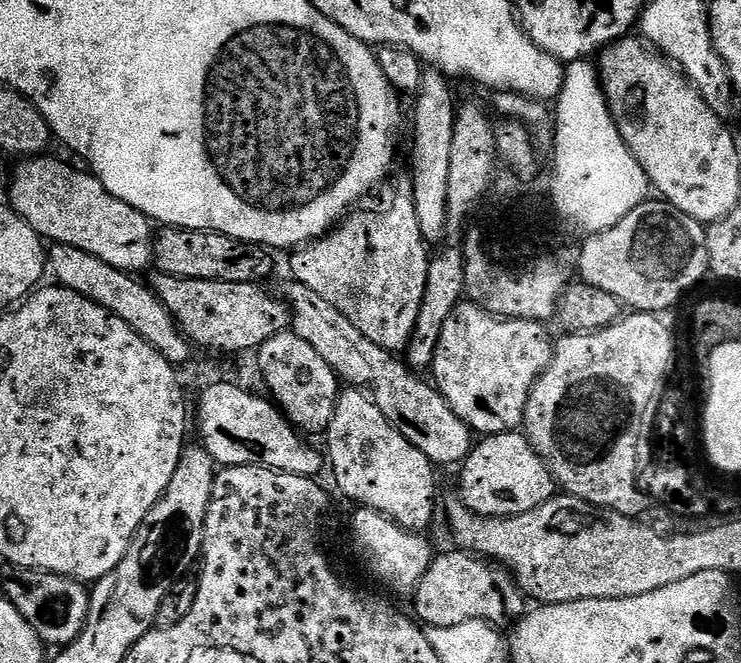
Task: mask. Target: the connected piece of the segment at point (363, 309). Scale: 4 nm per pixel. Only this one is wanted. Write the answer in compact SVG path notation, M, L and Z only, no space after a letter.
M404 192L404 195L391 201L391 216L384 216L380 220L372 219L372 236L366 236L366 226L358 222L352 215L334 231L323 238L293 251L292 276L296 279L297 285L314 290L318 298L326 298L334 310L338 310L344 317L354 325L370 342L382 346L393 354L399 353L399 348L407 349L413 339L418 322L418 314L422 306L422 298L426 294L426 278L428 277L428 262L430 252L427 252L424 235L420 233L416 207L412 202L411 193Z

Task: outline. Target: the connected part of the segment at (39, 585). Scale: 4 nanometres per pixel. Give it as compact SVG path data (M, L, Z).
M28 570L23 576L24 588L20 584L10 585L7 599L36 627L36 633L45 645L67 646L74 643L88 621L89 589L71 576L55 576L52 572Z

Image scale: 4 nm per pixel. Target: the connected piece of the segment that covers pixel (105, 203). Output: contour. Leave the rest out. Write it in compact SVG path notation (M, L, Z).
M28 158L15 165L14 175L7 189L10 206L33 230L45 241L52 244L69 244L78 250L86 250L86 254L94 254L102 258L110 266L129 274L140 274L147 264L154 260L154 229L153 221L149 220L134 206L122 202L122 198L114 198L106 186L91 171L79 172L60 160L44 160L48 158Z

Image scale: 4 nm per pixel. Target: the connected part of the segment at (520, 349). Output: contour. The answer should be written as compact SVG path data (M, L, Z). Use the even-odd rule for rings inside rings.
M462 302L450 314L450 318L446 318L446 326L442 326L442 334L438 338L438 346L436 347L436 356L432 360L430 369L431 375L436 375L434 379L435 387L448 399L448 405L454 410L454 414L458 414L458 418L462 418L465 424L472 429L473 433L483 434L484 436L497 436L499 432L515 432L524 424L524 412L528 408L528 399L532 393L532 387L536 384L536 379L548 369L548 364L552 361L554 351L553 337L548 337L548 332L543 323L539 320L510 320L492 315L485 312L484 309L476 307L471 302Z

